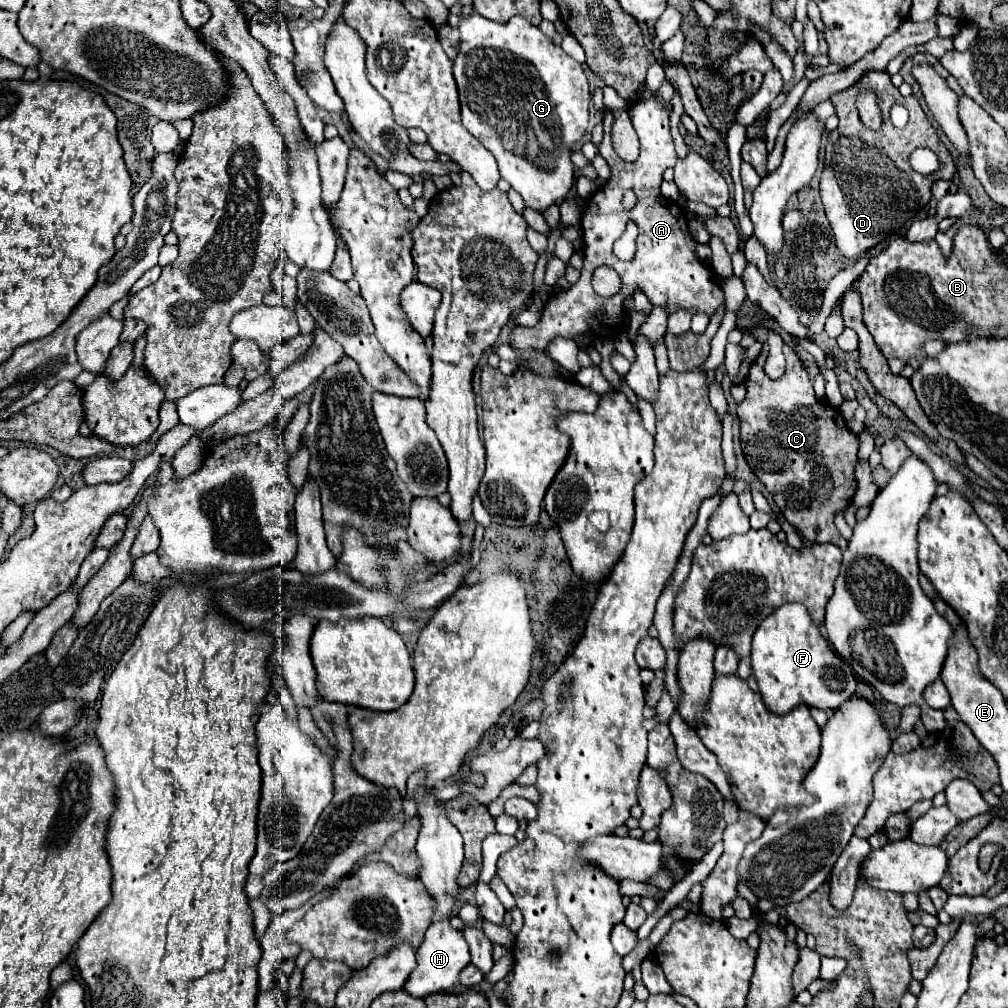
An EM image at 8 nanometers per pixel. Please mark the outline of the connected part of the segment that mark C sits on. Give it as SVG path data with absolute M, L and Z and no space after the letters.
M763 345L759 357L751 363L749 375L745 377L745 389L747 395L743 403L737 407L737 417L741 421L741 447L743 455L751 467L751 471L759 477L759 481L767 487L767 491L773 495L777 507L781 509L781 515L811 543L835 543L841 549L847 547L847 541L837 531L833 519L839 511L843 511L857 489L855 481L855 463L857 463L857 451L859 451L859 437L853 435L841 411L833 405L821 403L815 397L813 385L797 357L797 353L785 345L785 373L777 381L769 379L763 371L767 359L767 345Z

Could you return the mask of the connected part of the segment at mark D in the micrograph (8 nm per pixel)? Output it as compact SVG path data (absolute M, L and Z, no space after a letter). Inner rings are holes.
M869 71L863 75L861 83L879 95L879 107L883 111L883 127L879 131L869 131L857 119L857 87L849 87L831 97L835 105L835 115L839 117L839 127L829 133L825 145L825 167L821 173L819 193L827 213L827 219L837 237L837 247L847 259L859 259L865 251L885 241L891 235L901 233L901 229L917 217L913 211L923 211L931 201L931 185L937 179L951 179L957 173L955 161L949 149L943 145L927 115L923 113L917 97L903 97L897 87L893 87L885 71ZM893 103L901 103L909 109L909 123L903 129L893 127L889 121L889 109ZM919 145L935 145L941 167L933 175L919 175L907 163L913 149Z

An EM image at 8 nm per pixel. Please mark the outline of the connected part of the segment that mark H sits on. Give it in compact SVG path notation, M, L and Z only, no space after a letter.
M441 919L441 923L433 923L427 933L425 939L419 947L419 961L415 971L409 975L407 983L405 983L405 991L411 993L413 997L427 997L431 993L437 991L447 991L451 987L455 987L455 981L459 977L459 973L463 971L463 967L467 967L471 961L469 957L469 947L467 941L463 939L463 933L453 929L449 919Z

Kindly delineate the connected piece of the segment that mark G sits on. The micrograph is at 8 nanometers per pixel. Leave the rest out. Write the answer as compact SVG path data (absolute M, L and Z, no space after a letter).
M473 13L461 21L459 31L461 51L455 59L453 75L459 87L463 125L495 155L501 177L523 197L527 207L545 211L551 203L561 203L573 187L571 151L579 145L589 125L591 97L583 67L523 17L513 17L501 25Z

